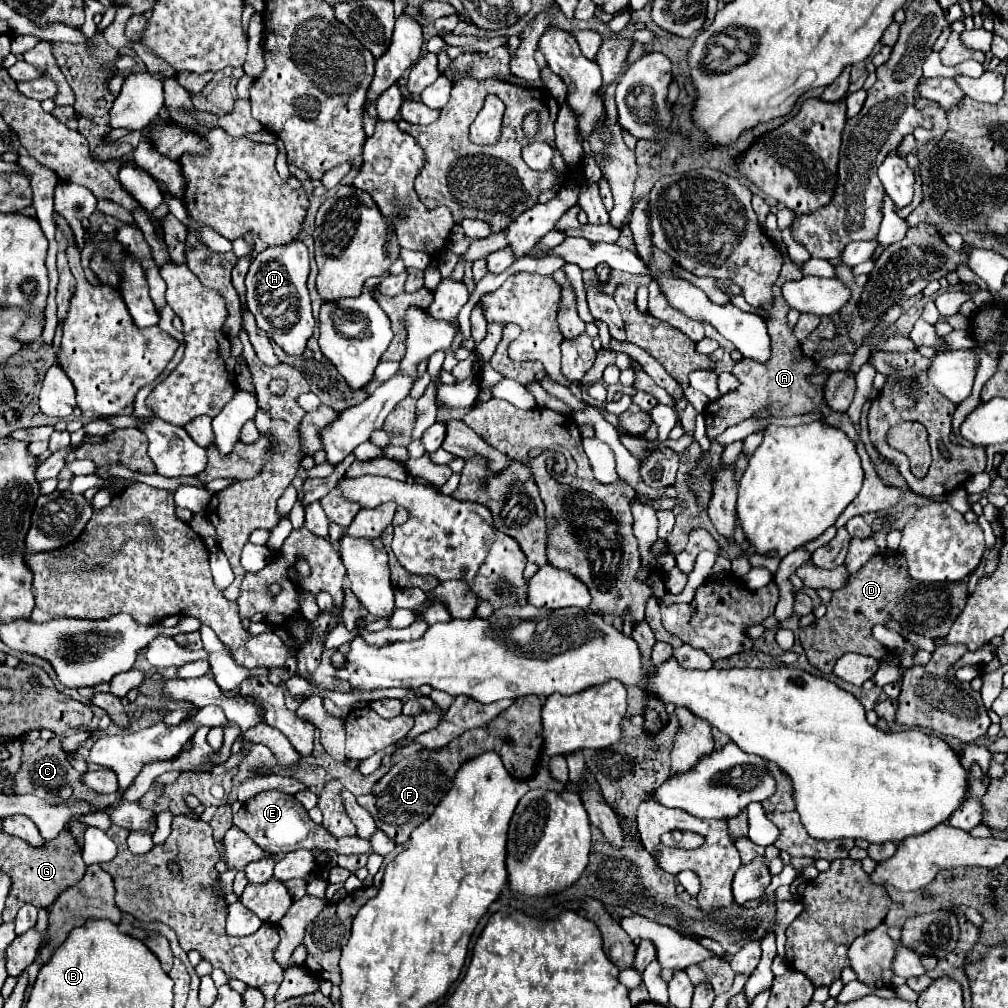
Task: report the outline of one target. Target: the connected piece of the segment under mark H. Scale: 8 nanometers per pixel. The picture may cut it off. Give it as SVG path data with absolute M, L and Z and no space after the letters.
M294 241L294 245L268 247L258 253L246 275L246 299L248 311L254 315L256 325L288 355L302 355L306 349L306 341L314 333L314 317L310 295L306 289L310 267L308 267L308 249L302 241Z

